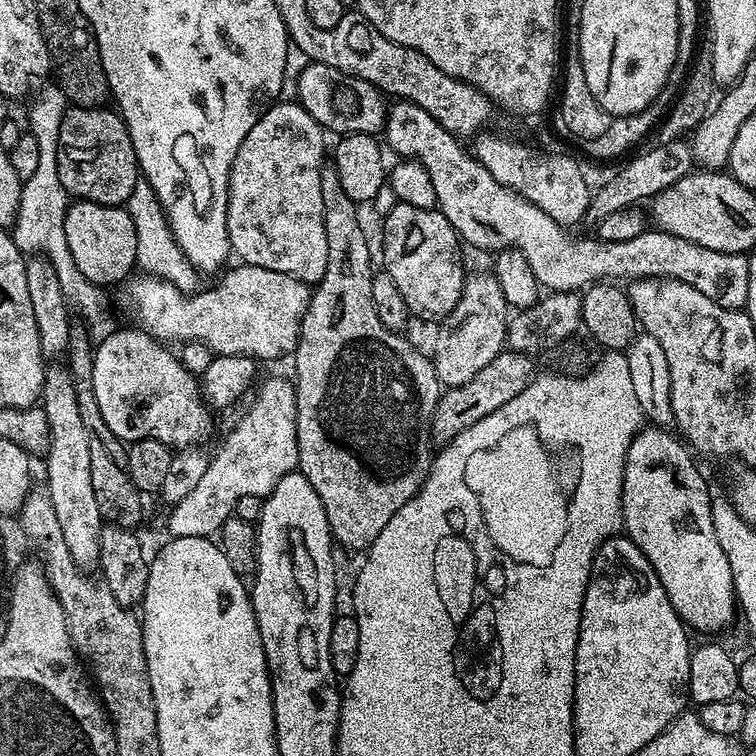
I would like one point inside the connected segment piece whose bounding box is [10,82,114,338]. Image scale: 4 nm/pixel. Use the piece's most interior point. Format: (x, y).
(39, 228)

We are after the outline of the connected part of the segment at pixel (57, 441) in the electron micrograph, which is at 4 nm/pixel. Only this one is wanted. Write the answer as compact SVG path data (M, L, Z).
M49 367L44 374L42 407L50 422L50 446L48 459L48 485L46 491L62 526L62 538L70 550L70 558L85 570L92 570L100 562L100 530L102 521L98 510L98 498L94 498L94 486L90 482L90 438L78 414L76 381L68 373L67 367Z

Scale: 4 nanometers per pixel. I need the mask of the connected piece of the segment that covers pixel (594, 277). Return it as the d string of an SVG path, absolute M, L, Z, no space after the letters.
M396 100L388 109L388 118L384 122L383 139L388 139L387 147L397 153L397 157L405 160L419 160L420 165L430 174L430 183L434 186L436 208L454 226L456 235L465 245L473 244L476 248L489 248L492 254L501 252L504 248L516 248L530 262L530 270L534 270L536 283L547 289L548 292L572 292L583 290L589 284L597 282L631 282L641 278L671 278L681 280L694 290L702 290L706 298L718 302L723 308L743 309L748 302L750 290L750 270L748 269L747 255L739 252L719 252L706 250L706 246L698 246L686 238L678 238L669 232L659 230L645 230L638 234L638 238L630 238L626 242L606 242L599 238L593 240L574 240L567 236L565 225L554 222L550 214L538 210L526 198L522 198L513 188L502 186L478 162L467 147L464 148L459 139L451 136L422 106L411 104L408 100Z

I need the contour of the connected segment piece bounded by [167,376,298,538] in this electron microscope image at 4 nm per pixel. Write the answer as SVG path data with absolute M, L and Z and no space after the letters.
M276 376L268 380L260 388L256 401L248 408L248 413L228 432L228 437L220 444L217 452L211 453L206 474L198 478L194 490L186 494L177 504L171 505L168 516L168 536L175 538L212 538L220 531L228 517L236 511L236 503L247 495L266 497L274 490L274 486L286 475L297 471L298 442L296 441L296 389L291 379L283 380Z

